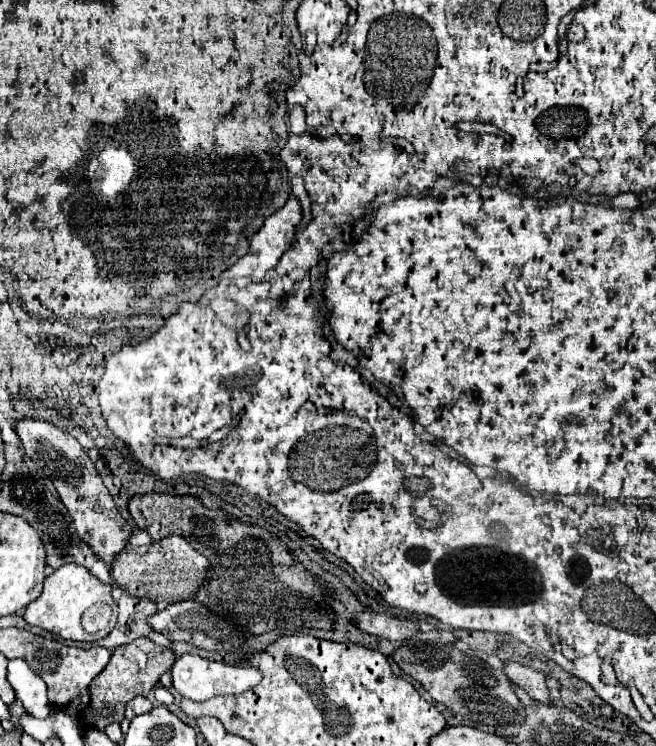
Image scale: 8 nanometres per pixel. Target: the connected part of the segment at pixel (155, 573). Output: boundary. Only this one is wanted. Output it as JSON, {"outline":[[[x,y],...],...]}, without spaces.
{"outline":[[[168,536],[160,542],[152,542],[140,548],[124,548],[116,566],[112,566],[112,586],[120,586],[128,596],[152,600],[152,602],[182,602],[196,596],[200,584],[206,578],[208,560],[194,550],[184,538]]]}

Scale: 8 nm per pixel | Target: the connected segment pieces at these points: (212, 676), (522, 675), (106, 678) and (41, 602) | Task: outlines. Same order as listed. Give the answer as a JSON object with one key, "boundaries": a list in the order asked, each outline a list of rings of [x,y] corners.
{"boundaries":[[[[194,654],[180,656],[172,666],[172,678],[174,678],[174,692],[190,698],[194,702],[206,702],[214,696],[224,696],[232,692],[244,692],[250,686],[256,686],[260,682],[260,670],[252,670],[252,666],[230,666],[224,662],[212,662]]],[[[506,662],[506,676],[512,680],[514,686],[526,690],[536,702],[552,704],[552,696],[546,686],[546,678],[542,672],[526,668],[518,662]]],[[[134,640],[130,644],[118,646],[112,652],[112,658],[110,658],[108,666],[90,684],[90,706],[94,710],[100,710],[100,708],[104,708],[104,704],[110,704],[114,708],[114,716],[100,718],[94,724],[90,724],[90,728],[104,730],[110,722],[122,722],[126,702],[130,702],[134,696],[148,696],[148,692],[158,684],[160,676],[168,670],[168,660],[166,658],[168,658],[166,648],[154,644],[152,640],[148,640],[148,642],[146,640]]],[[[66,564],[66,566],[60,566],[58,570],[54,570],[50,576],[46,576],[42,594],[32,604],[26,606],[26,612],[22,618],[30,626],[38,626],[38,628],[42,628],[42,630],[46,630],[58,638],[64,638],[64,640],[96,642],[102,636],[86,634],[82,624],[80,624],[84,610],[96,602],[106,602],[108,606],[114,606],[114,610],[116,610],[116,602],[112,600],[112,586],[100,582],[96,576],[92,576],[80,564]]]]}

